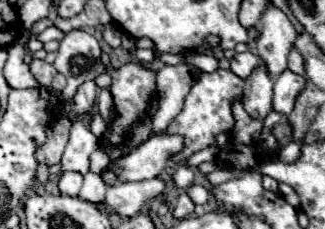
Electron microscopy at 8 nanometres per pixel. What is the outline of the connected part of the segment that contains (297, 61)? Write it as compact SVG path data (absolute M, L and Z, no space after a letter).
M293 48L291 54L289 54L289 70L303 76L303 56L299 54L297 48Z

